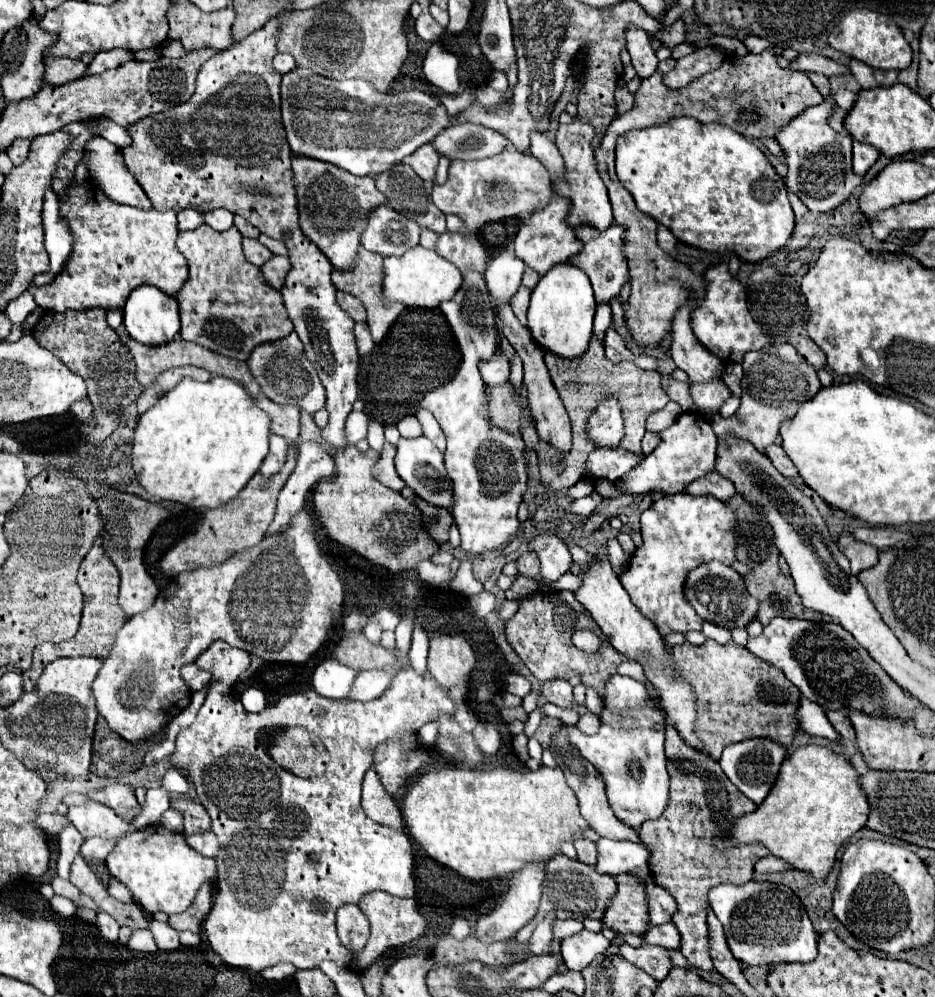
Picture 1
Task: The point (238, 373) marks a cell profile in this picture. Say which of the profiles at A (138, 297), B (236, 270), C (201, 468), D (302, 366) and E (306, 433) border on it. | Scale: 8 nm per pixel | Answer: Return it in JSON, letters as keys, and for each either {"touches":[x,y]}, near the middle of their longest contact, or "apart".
{"A":{"touches":[151,344]},"B":{"touches":[210,349]},"C":{"touches":[238,382]},"D":{"touches":[252,376]},"E":"apart"}

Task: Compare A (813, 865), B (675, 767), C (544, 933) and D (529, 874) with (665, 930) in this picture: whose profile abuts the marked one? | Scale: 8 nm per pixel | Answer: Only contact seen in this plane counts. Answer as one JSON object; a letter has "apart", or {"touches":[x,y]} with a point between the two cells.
{"A":"apart","B":{"touches":[679,932]},"C":"apart","D":"apart"}

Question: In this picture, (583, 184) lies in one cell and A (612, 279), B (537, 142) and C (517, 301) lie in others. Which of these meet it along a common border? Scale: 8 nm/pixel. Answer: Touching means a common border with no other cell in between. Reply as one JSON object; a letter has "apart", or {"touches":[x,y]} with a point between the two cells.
{"A":{"touches":[594,227]},"B":{"touches":[562,159]},"C":"apart"}

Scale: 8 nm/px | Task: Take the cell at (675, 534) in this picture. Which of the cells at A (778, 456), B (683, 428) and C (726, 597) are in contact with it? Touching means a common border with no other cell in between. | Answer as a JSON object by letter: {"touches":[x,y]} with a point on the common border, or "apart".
{"A":"apart","B":{"touches":[674,493]},"C":{"touches":[687,578]}}

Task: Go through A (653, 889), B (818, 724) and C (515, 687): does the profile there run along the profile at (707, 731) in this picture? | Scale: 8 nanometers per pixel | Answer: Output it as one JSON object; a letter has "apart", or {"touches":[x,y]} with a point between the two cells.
{"A":"apart","B":{"touches":[795,712]},"C":"apart"}

